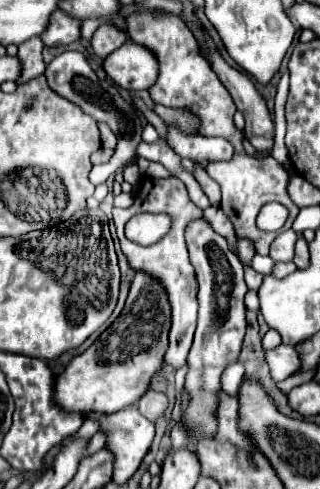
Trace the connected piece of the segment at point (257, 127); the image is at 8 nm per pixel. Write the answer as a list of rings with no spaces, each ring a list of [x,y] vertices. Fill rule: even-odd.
[[[207,35],[207,41],[205,41],[205,47],[211,51],[213,71],[219,75],[223,85],[229,89],[237,109],[245,117],[245,137],[255,147],[255,151],[271,151],[275,129],[273,129],[273,119],[267,111],[267,105],[263,101],[263,97],[257,93],[253,83],[243,73],[229,67],[221,59],[221,55],[217,53],[217,47],[213,45],[209,35]]]

